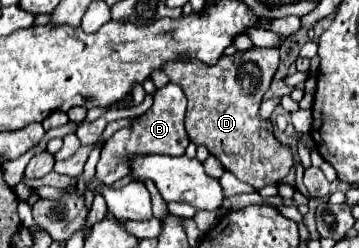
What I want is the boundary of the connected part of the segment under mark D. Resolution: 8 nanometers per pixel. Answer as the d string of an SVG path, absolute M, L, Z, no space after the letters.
M249 48L231 56L221 56L217 64L197 64L197 60L185 60L185 64L169 64L163 72L171 82L179 84L187 96L185 130L191 142L207 146L209 152L233 172L241 182L253 184L261 190L267 184L281 182L291 166L291 150L285 148L271 132L271 122L259 116L259 104L267 92L271 78L279 66L279 48Z

